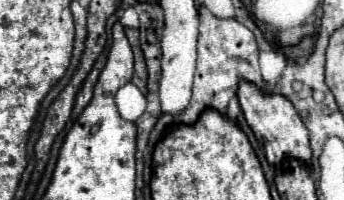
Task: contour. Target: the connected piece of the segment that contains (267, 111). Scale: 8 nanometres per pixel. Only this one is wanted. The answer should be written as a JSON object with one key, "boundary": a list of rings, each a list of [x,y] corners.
{"boundary":[[[242,81],[240,89],[238,89],[238,101],[240,101],[242,113],[244,113],[250,129],[254,131],[258,143],[266,151],[268,163],[276,171],[282,171],[280,165],[286,159],[296,159],[296,161],[302,161],[306,167],[310,167],[312,149],[310,149],[310,141],[308,141],[308,129],[304,127],[302,119],[298,117],[294,105],[290,101],[286,101],[286,97],[282,97],[282,95],[264,95],[264,93],[260,93],[260,89],[256,85],[250,85],[248,81]]]}

